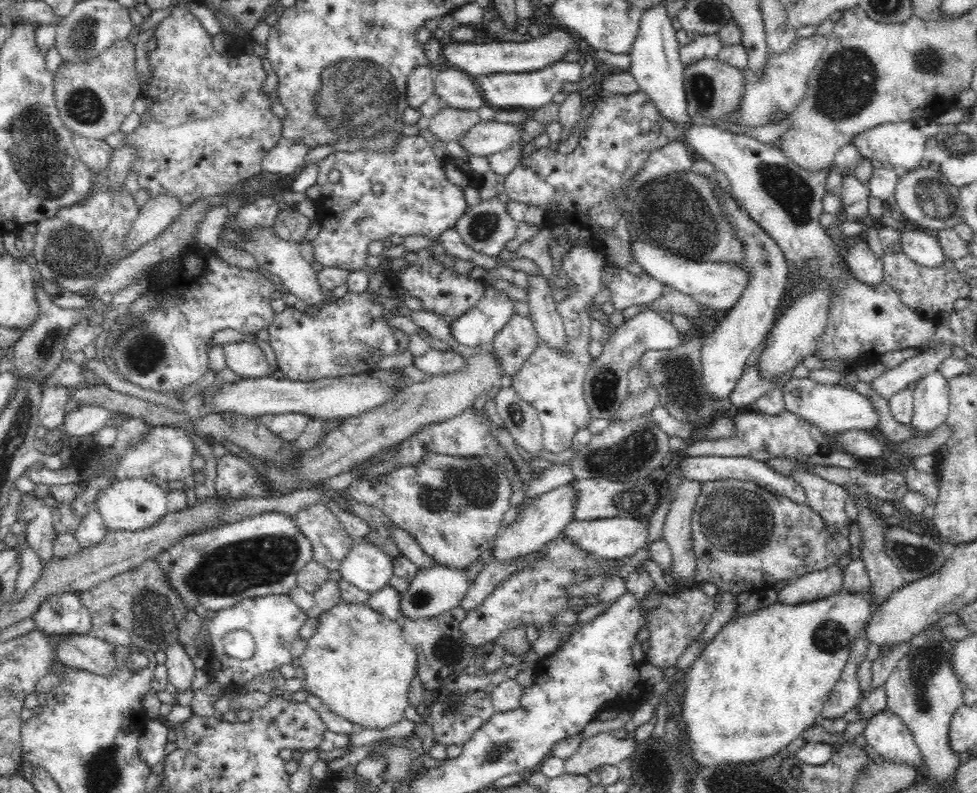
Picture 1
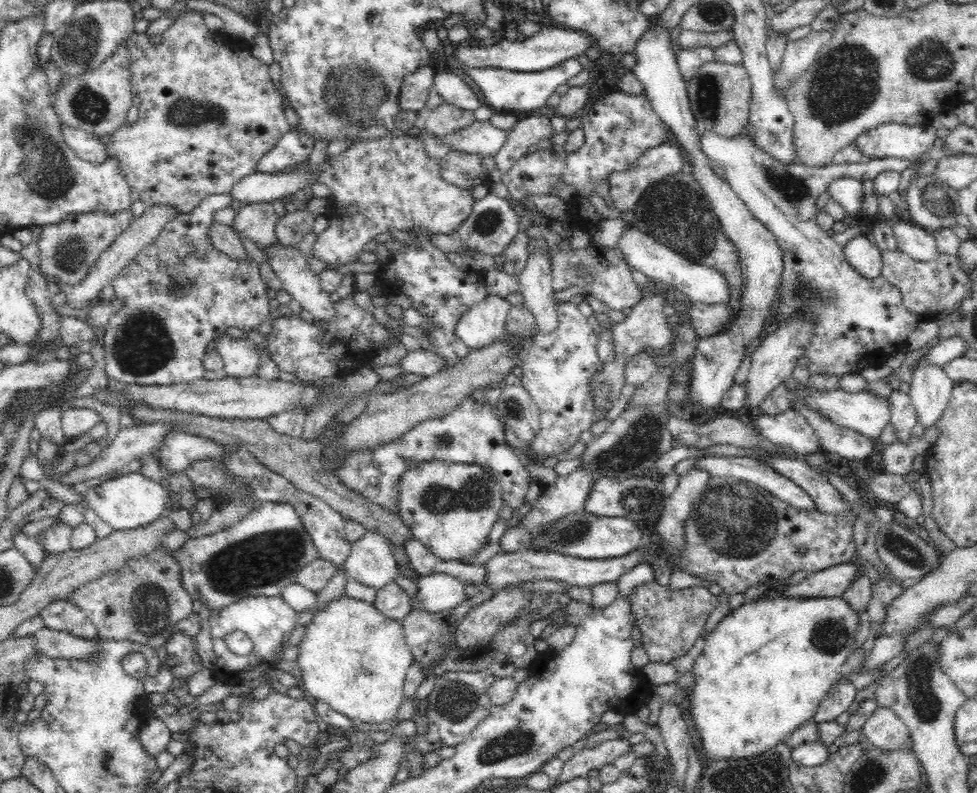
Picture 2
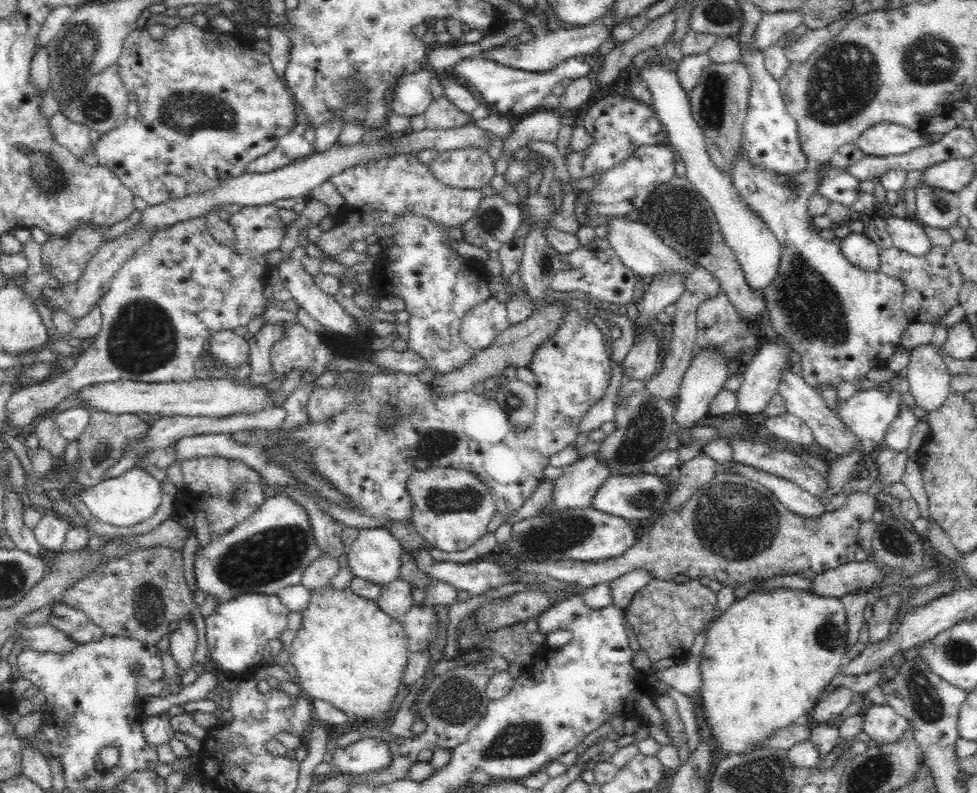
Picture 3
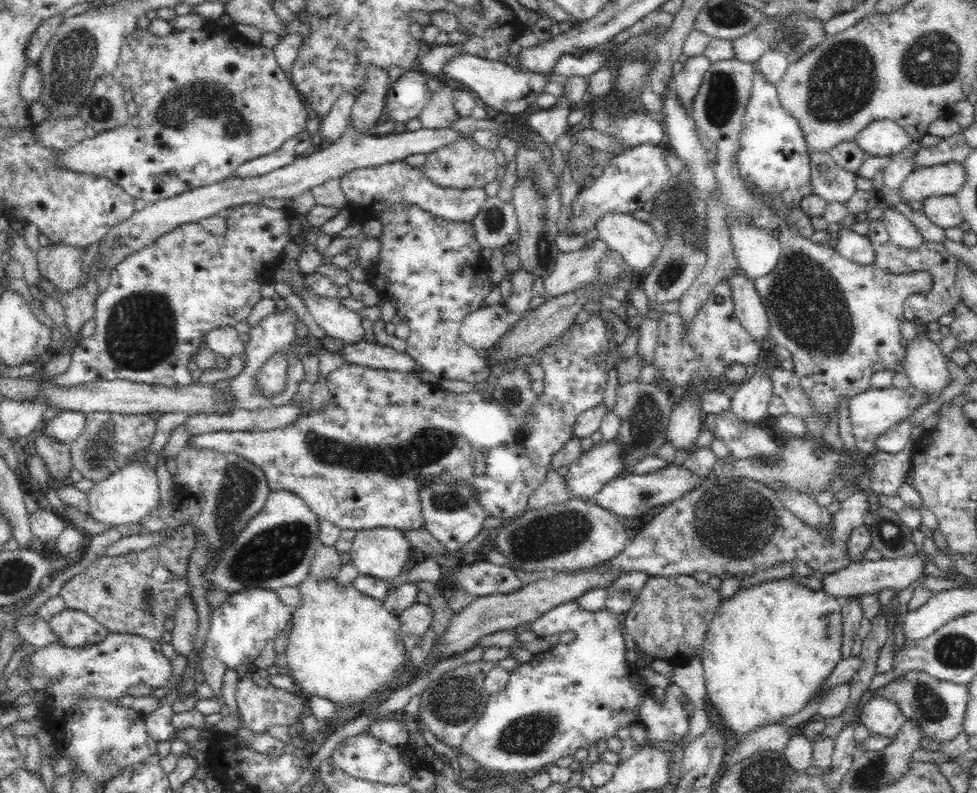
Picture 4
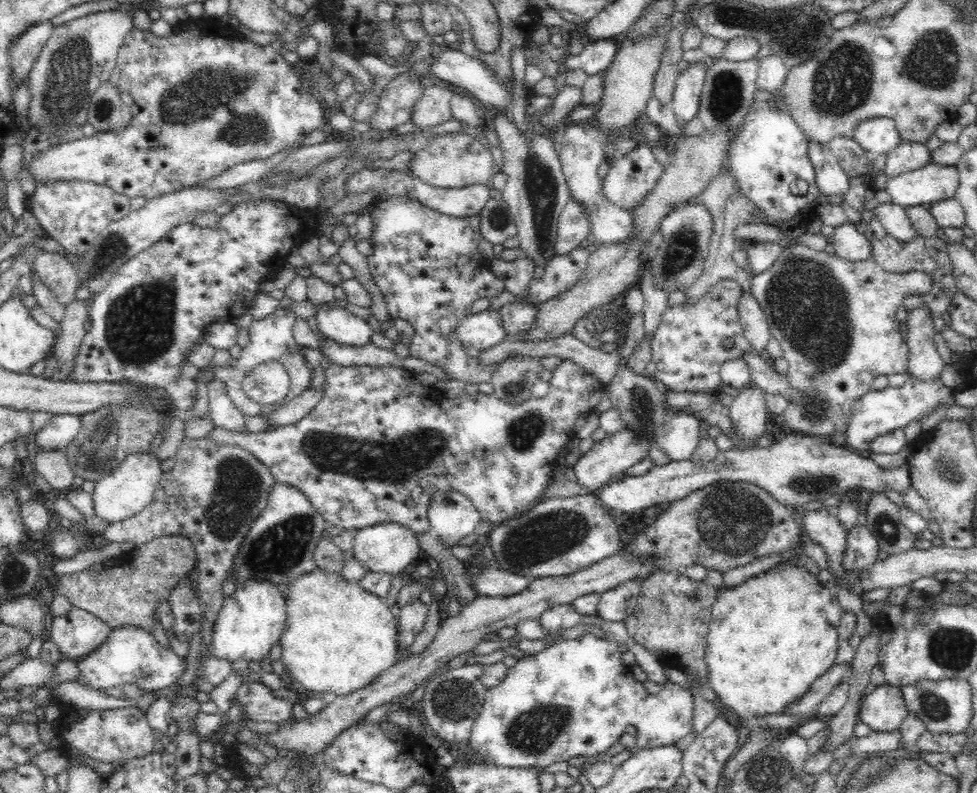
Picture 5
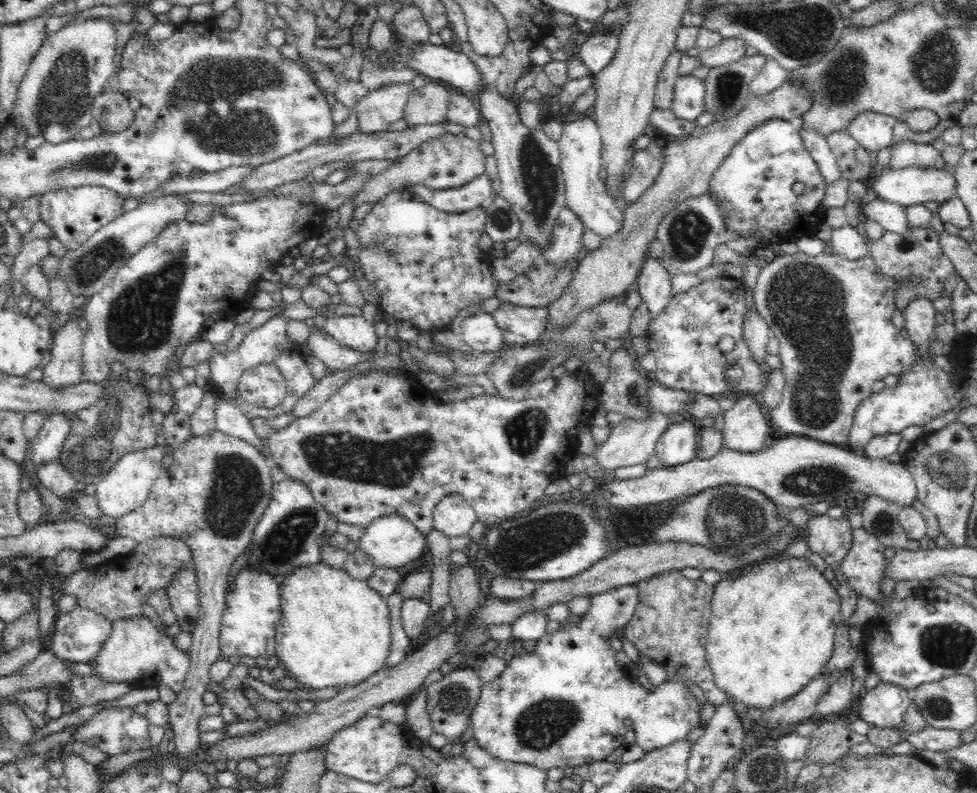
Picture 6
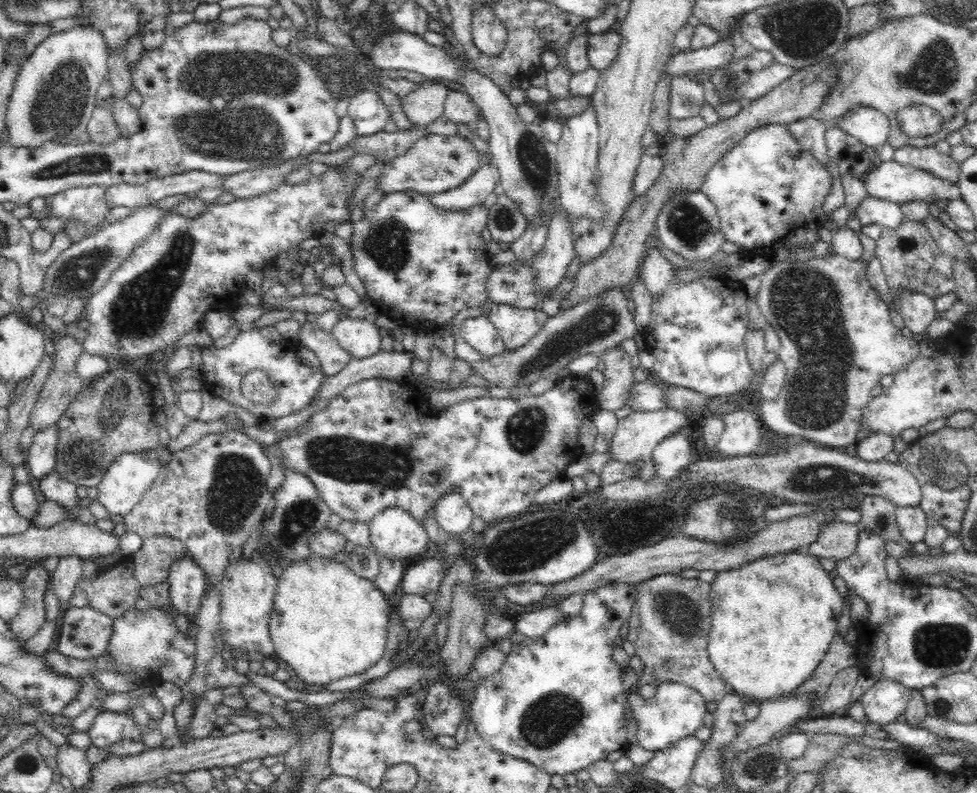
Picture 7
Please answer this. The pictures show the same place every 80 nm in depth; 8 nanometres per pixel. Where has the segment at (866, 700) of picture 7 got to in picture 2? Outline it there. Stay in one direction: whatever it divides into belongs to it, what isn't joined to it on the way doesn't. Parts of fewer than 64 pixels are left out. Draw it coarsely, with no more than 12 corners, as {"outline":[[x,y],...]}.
{"outline":[[880,707],[861,732],[879,751],[912,751],[910,731]]}

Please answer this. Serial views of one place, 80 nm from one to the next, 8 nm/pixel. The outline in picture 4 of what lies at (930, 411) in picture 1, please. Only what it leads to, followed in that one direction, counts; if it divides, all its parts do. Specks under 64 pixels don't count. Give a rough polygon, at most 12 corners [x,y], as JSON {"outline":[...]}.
{"outline":[[926,333],[908,342],[910,385],[928,401],[950,382],[947,360]]}

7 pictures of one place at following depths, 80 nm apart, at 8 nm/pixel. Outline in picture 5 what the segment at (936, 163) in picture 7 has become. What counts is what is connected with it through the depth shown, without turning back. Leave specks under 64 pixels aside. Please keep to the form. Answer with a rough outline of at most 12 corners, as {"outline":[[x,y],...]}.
{"outline":[[904,140],[886,155],[888,180],[930,163],[924,143]]}

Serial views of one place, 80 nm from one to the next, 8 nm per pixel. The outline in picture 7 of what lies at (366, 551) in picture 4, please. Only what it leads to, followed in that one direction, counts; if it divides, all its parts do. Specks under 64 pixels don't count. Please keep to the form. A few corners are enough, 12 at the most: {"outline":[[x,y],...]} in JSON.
{"outline":[[402,508],[369,522],[372,551],[380,560],[420,554],[428,533]]}

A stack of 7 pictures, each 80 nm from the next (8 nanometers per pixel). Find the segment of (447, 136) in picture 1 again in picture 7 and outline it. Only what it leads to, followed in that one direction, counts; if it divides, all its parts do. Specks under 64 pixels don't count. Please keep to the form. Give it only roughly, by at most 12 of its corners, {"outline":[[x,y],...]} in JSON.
{"outline":[[424,80],[401,98],[414,126],[426,127],[443,115],[450,92]]}

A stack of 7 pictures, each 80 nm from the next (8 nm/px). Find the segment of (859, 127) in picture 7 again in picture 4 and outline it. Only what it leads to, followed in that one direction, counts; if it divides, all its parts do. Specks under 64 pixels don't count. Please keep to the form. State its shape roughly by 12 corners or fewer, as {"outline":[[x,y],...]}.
{"outline":[[875,120],[856,135],[866,154],[895,155],[916,140],[897,122]]}

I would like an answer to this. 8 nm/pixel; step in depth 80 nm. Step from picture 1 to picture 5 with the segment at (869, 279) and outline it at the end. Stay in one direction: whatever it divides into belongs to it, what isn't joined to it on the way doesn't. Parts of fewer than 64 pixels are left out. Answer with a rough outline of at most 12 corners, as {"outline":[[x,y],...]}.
{"outline":[[846,222],[833,233],[832,252],[849,261],[868,260],[872,247]]}

